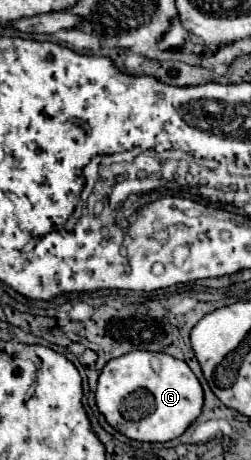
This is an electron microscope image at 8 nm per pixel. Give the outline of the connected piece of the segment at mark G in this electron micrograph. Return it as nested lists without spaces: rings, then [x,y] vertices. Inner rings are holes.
[[[134,350],[110,360],[98,378],[96,406],[108,424],[130,440],[168,442],[178,438],[202,410],[202,386],[186,362],[168,354]]]

